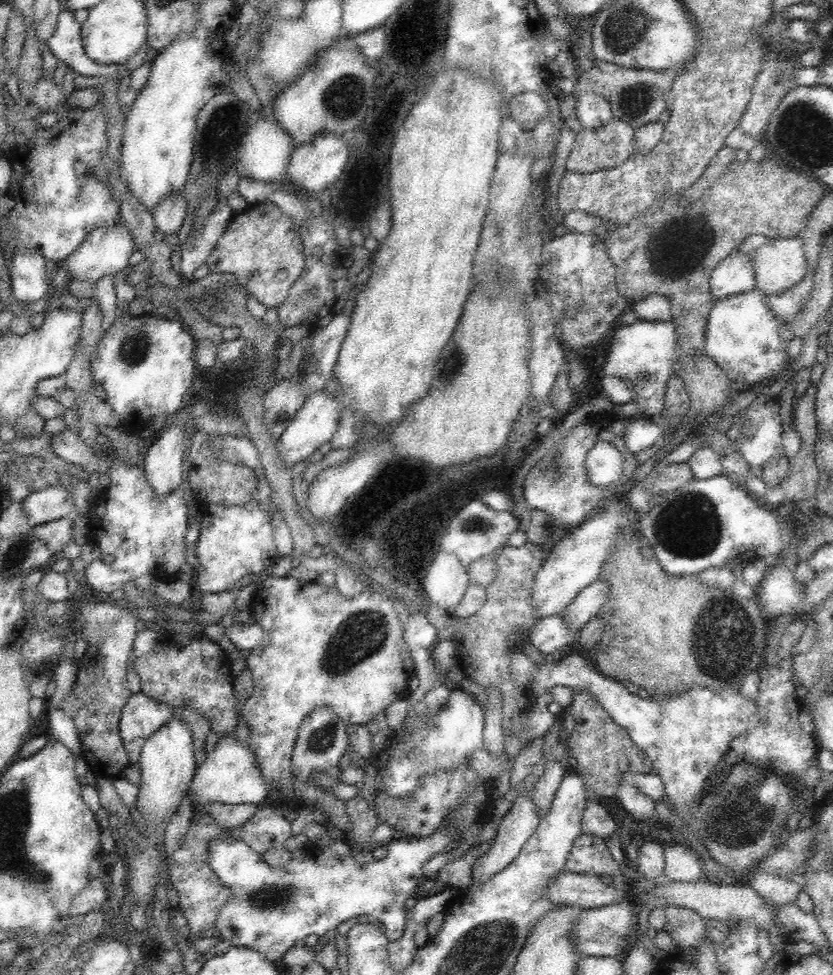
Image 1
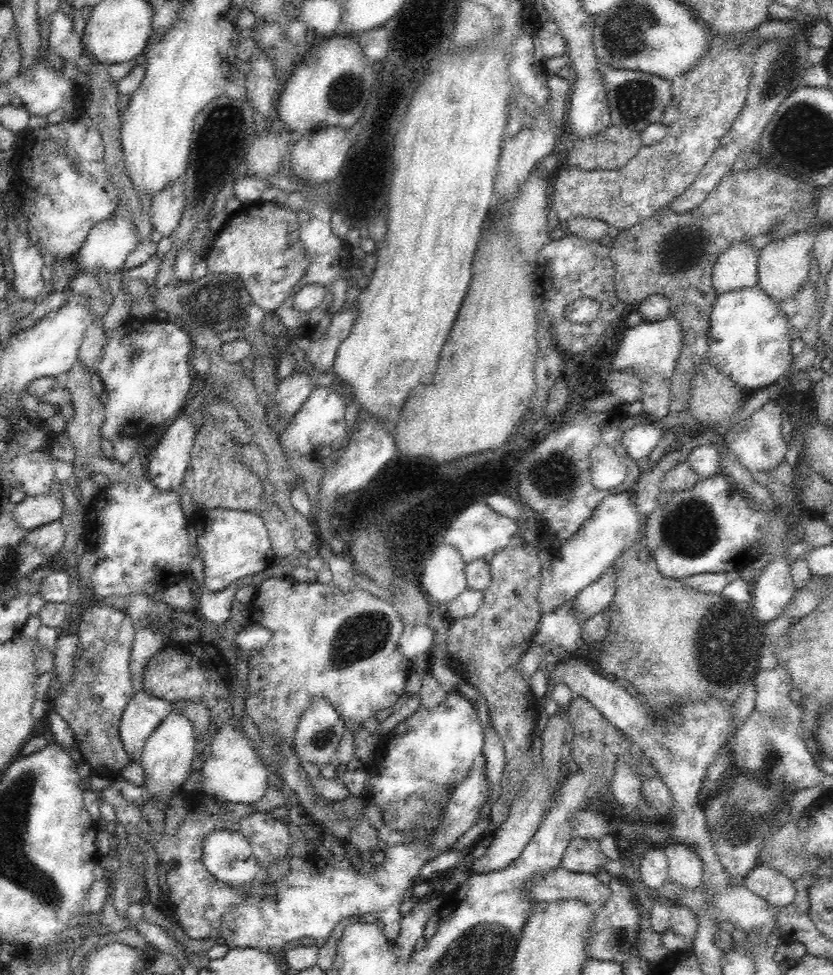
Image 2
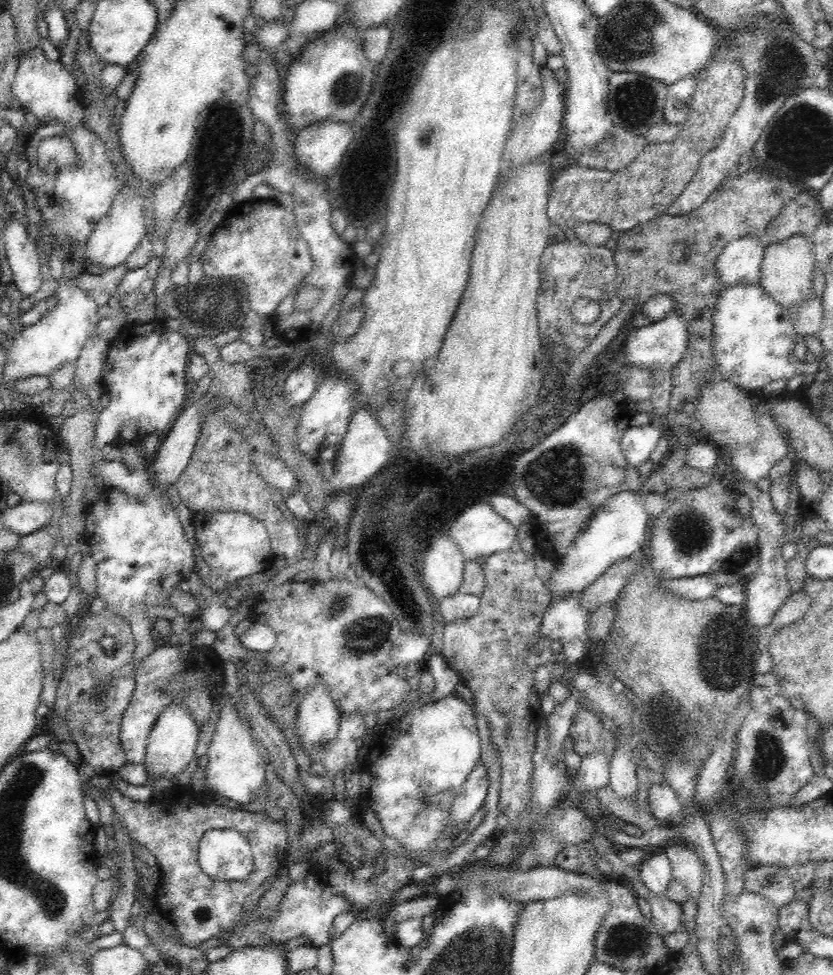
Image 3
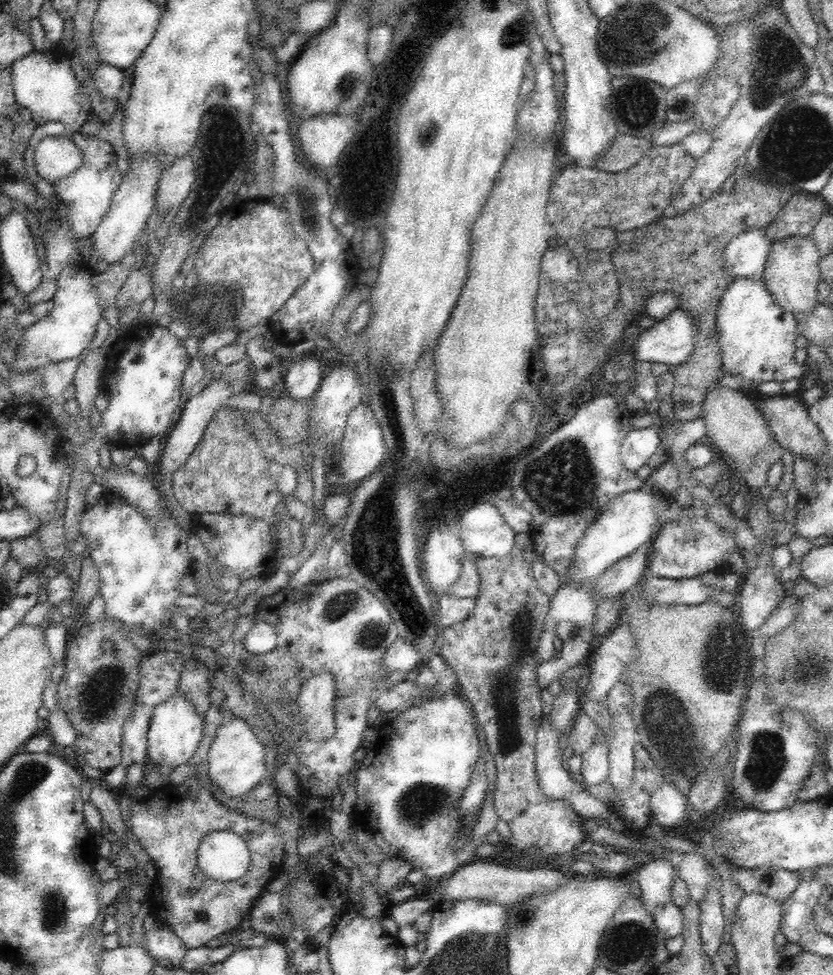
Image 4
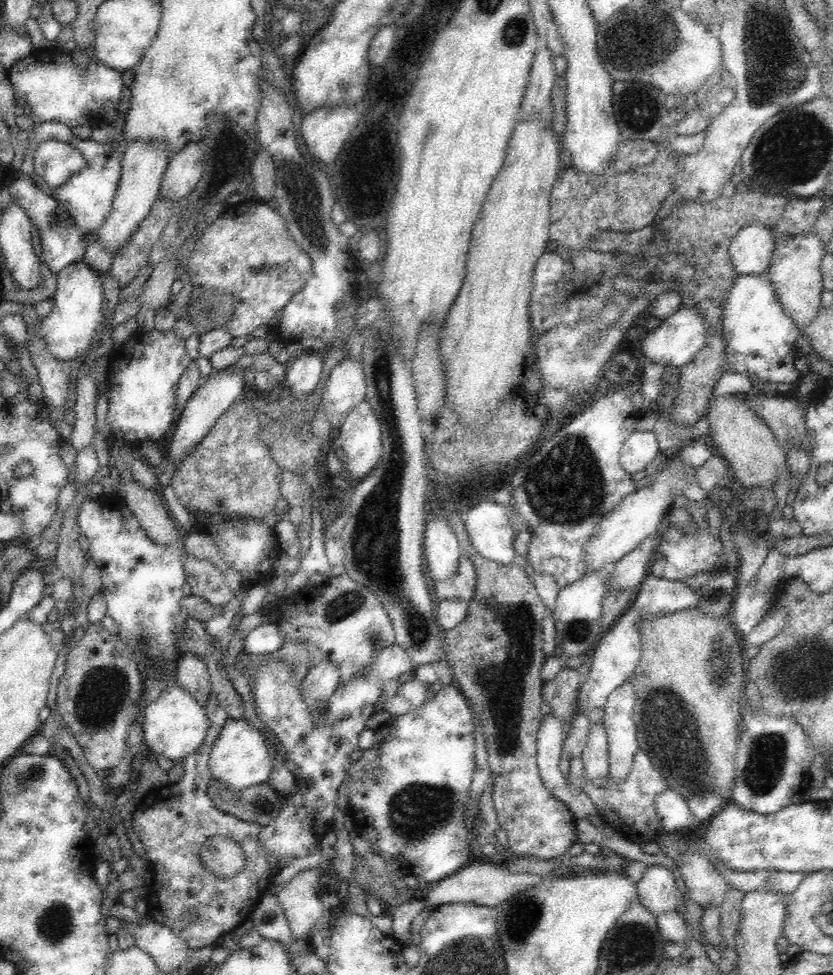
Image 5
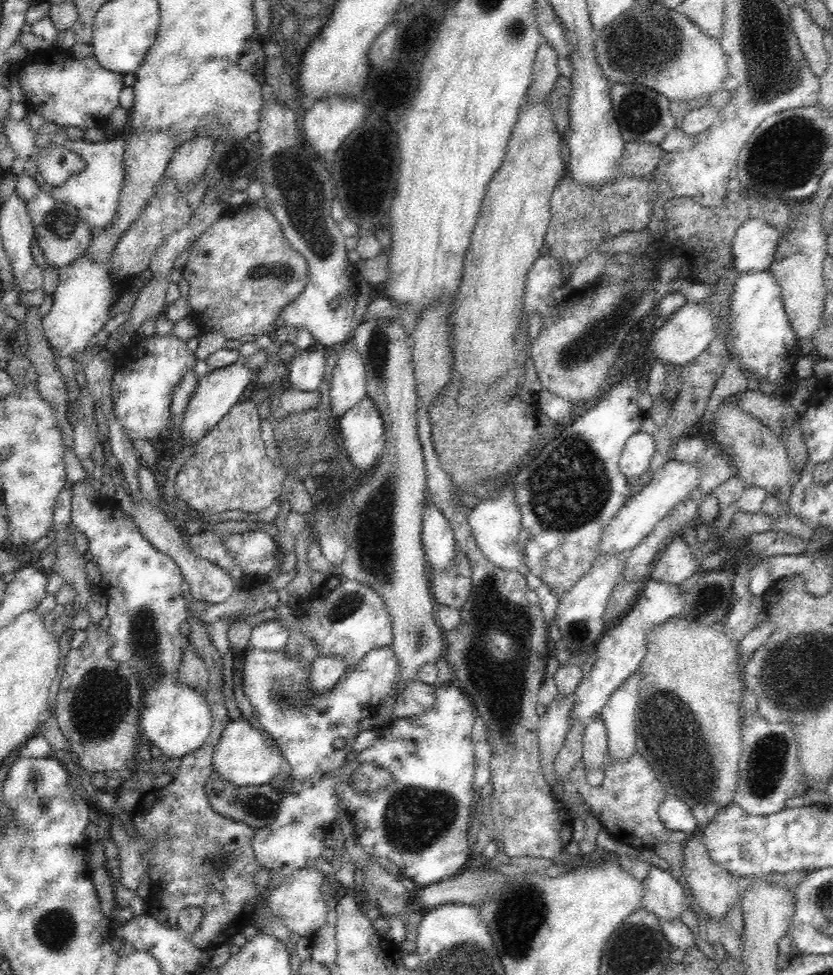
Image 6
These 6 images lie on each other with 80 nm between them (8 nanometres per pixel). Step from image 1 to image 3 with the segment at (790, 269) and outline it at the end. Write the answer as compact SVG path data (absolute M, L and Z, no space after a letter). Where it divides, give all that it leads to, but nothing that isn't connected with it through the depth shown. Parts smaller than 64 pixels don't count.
M794 234L790 238L773 242L764 248L759 285L768 296L772 297L772 300L788 309L788 306L804 302L810 296L810 292L813 292L812 280L815 267L812 236Z

